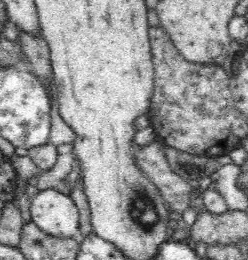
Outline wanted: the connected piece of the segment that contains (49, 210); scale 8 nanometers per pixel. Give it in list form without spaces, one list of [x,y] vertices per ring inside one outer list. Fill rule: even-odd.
[[[53,187],[38,191],[30,200],[31,219],[42,230],[80,239],[78,208],[70,195]]]

